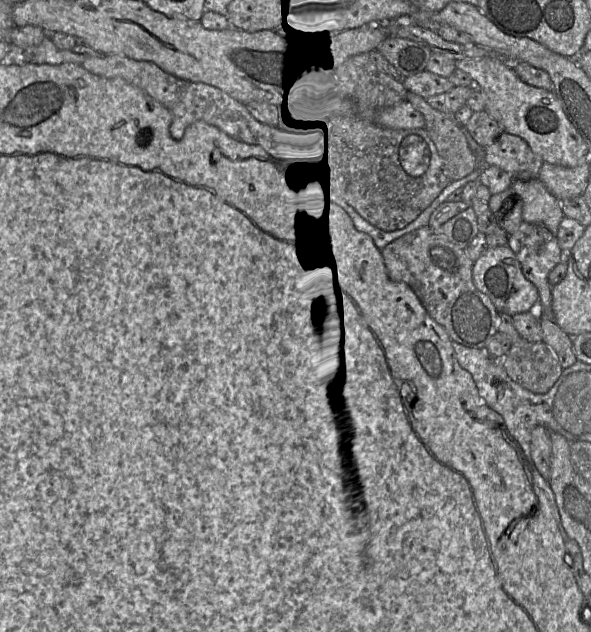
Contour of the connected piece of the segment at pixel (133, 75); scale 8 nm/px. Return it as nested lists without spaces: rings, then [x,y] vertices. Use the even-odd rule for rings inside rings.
[[[120,54],[90,57],[81,65],[89,72],[102,77],[122,78],[138,86],[167,107],[173,117],[170,125],[170,135],[175,139],[180,139],[185,129],[192,123],[204,121],[216,126],[235,140],[259,145],[273,158],[277,158],[281,152],[281,144],[276,129],[271,125],[257,121],[244,104],[215,86],[177,78],[151,61],[134,60]]]

